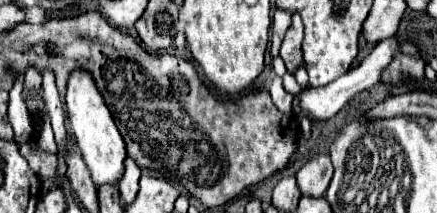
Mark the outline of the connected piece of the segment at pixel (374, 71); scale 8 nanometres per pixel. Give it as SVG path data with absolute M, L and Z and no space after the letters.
M396 38L384 40L382 44L374 46L374 48L360 60L358 66L354 64L354 66L350 68L350 72L346 72L346 76L340 76L338 80L330 82L328 86L308 88L308 90L300 92L298 98L300 98L300 102L302 102L302 108L304 108L306 112L310 112L312 116L316 116L318 120L328 120L328 118L332 118L332 116L338 114L338 112L344 108L344 104L348 104L354 96L358 96L358 94L362 94L362 92L368 92L374 84L380 82L380 72L390 64L390 60L392 60L392 56L394 56L396 52L398 52L398 42L396 42Z

